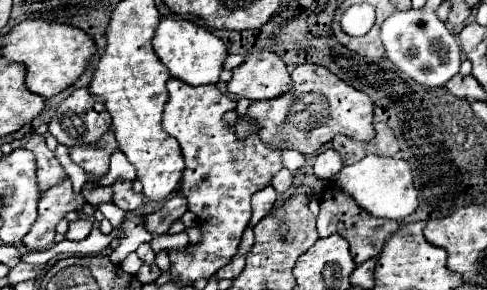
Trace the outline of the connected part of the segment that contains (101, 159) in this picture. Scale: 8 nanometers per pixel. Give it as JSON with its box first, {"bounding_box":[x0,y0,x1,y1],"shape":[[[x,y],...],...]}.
{"bounding_box":[69,127,117,189],"shape":[[[112,127],[97,141],[97,145],[75,145],[69,147],[69,157],[73,163],[77,163],[87,175],[93,177],[93,181],[87,181],[87,189],[97,189],[99,179],[107,173],[109,157],[113,151],[117,151],[117,141]]]}

